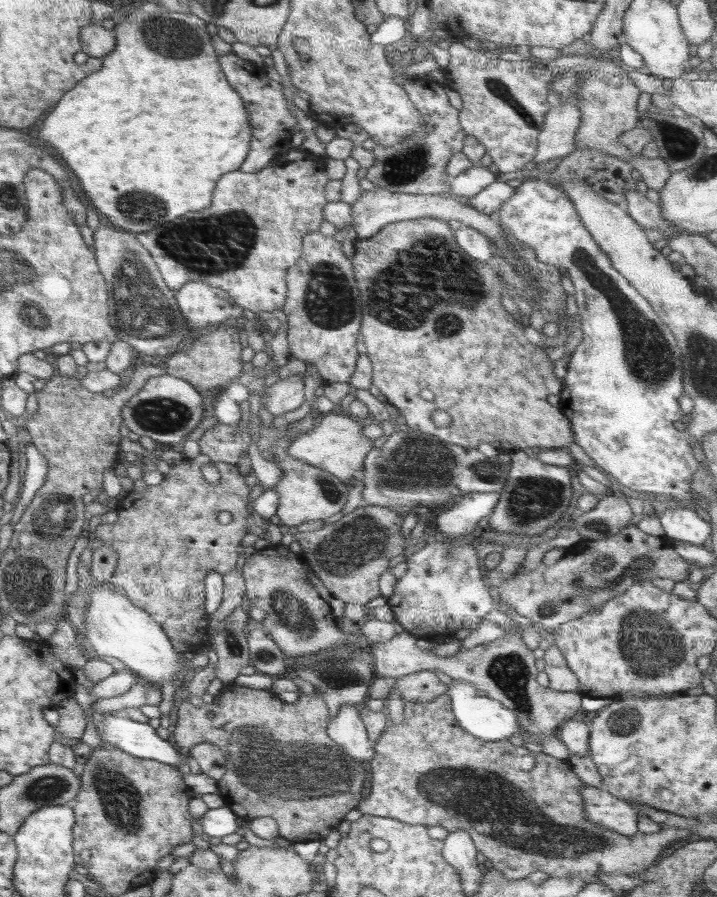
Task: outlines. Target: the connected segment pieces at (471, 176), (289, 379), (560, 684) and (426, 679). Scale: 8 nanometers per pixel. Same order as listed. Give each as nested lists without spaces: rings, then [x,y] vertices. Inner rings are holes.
[[[481,165],[472,166],[450,179],[450,192],[460,196],[471,197],[482,192],[496,180],[496,177],[497,173],[493,168],[482,167]]]
[[[283,373],[281,379],[267,388],[264,408],[273,417],[300,409],[305,401],[304,377]]]
[[[550,645],[543,656],[544,672],[548,674],[549,687],[560,692],[579,692],[579,682],[576,675],[568,668],[566,659],[556,645]]]
[[[421,670],[397,678],[395,686],[400,691],[403,702],[424,704],[447,692],[447,684],[438,679],[431,670]]]

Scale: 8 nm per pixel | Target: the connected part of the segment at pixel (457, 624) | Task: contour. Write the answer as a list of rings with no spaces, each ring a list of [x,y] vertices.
[[[437,541],[407,557],[407,571],[397,580],[387,604],[406,631],[428,643],[437,635],[451,638],[459,628],[478,628],[484,616],[497,606],[495,594],[482,580],[480,562],[472,545]]]

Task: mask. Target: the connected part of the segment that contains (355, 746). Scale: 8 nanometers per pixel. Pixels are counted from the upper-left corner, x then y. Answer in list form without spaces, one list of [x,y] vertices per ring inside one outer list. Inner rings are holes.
[[[342,705],[335,717],[329,719],[327,735],[350,758],[365,767],[376,756],[374,742],[368,739],[366,727],[354,705]]]

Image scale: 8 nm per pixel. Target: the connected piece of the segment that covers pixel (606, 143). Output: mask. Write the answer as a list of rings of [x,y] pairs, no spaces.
[[[576,65],[570,68],[564,76],[555,81],[552,80],[549,89],[558,93],[561,102],[569,100],[571,92],[575,92],[575,103],[581,114],[580,126],[575,134],[575,149],[593,148],[625,160],[640,172],[648,188],[659,192],[671,175],[666,161],[662,157],[645,157],[641,152],[633,155],[619,139],[621,134],[632,130],[639,122],[637,102],[641,91],[634,85],[632,79],[624,74],[610,74],[610,72],[591,70]]]

